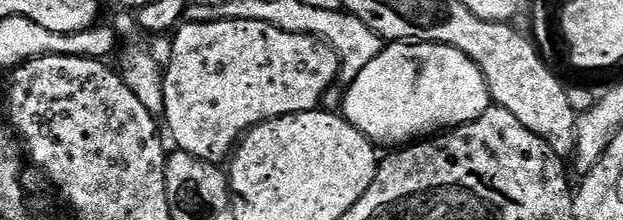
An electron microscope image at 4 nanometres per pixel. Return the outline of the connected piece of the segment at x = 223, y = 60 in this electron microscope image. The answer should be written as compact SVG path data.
M184 21L179 24L173 38L171 60L168 63L166 61L163 71L164 111L161 119L165 124L166 134L169 139L171 134L178 150L206 163L222 164L232 154L239 140L266 119L316 110L323 102L324 93L336 86L341 75L339 55L325 40L318 39L315 35L285 33L277 29L277 25L269 25L265 21Z

